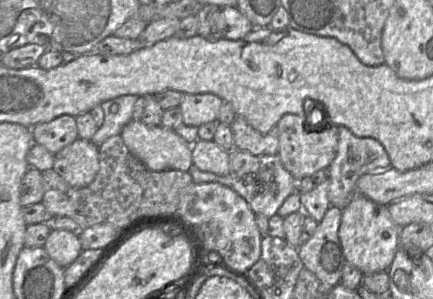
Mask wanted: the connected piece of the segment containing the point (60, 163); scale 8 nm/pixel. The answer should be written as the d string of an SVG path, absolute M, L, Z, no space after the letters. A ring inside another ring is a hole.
M78 138L54 155L52 169L73 188L86 187L99 170L98 147Z

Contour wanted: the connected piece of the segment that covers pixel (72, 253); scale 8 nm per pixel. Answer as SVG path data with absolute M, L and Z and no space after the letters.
M52 229L43 248L49 257L62 268L72 264L82 252L79 237L63 229Z

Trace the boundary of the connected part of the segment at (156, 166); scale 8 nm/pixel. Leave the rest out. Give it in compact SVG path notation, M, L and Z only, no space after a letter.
M131 120L120 136L130 153L151 171L188 172L193 164L192 145L173 129Z

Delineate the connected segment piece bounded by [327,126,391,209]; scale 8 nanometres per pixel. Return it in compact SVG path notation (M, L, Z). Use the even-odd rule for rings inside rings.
M338 126L339 140L334 160L327 169L330 205L344 209L356 194L356 182L364 174L388 170L389 157L380 142L369 137L357 137L348 128Z

